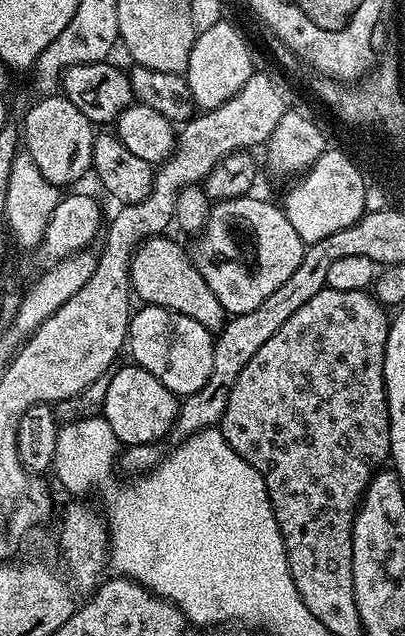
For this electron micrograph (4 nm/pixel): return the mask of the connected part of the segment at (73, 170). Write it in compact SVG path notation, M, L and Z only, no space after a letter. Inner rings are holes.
M63 95L43 97L36 99L36 102L28 109L28 114L24 117L24 145L27 155L30 159L34 159L36 164L36 172L42 174L46 179L50 179L50 183L67 187L75 181L80 181L84 176L89 176L92 168L92 148L94 147L94 122L86 119L86 115L82 115L82 111L78 111L78 107L74 107L74 103L70 103L67 97Z

